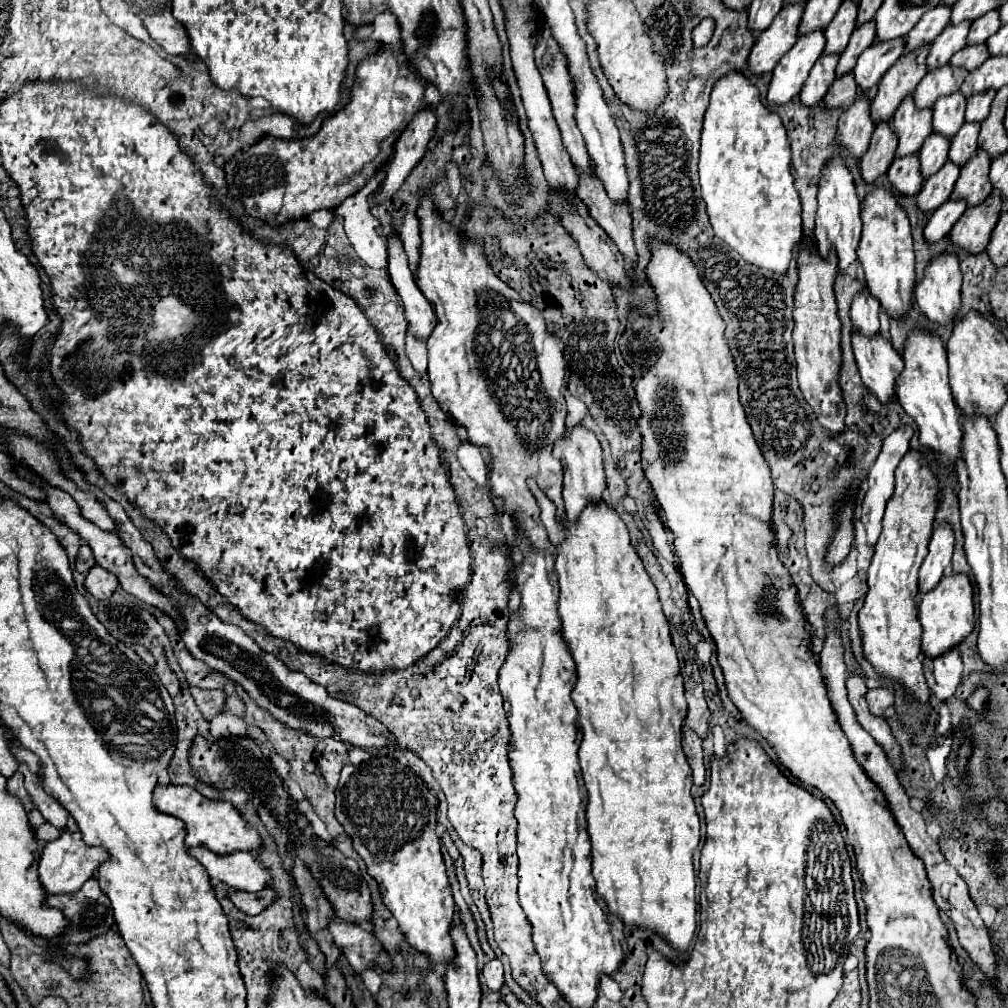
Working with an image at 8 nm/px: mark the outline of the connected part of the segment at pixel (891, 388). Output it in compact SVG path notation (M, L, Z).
M852 333L852 347L862 383L882 405L890 405L896 397L896 381L904 371L902 357L892 349L890 341L880 335L874 337L874 341L866 341L866 337Z

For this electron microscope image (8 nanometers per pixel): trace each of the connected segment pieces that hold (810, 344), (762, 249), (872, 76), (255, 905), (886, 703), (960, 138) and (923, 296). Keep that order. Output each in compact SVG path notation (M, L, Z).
M806 241L800 243L802 251L798 257L800 279L796 287L796 303L794 303L794 353L796 353L796 369L798 383L804 399L814 409L818 423L828 429L832 435L844 433L844 417L846 403L840 387L840 369L842 369L842 347L840 347L840 329L842 323L836 311L834 297L834 279L836 271L830 261L822 261L818 251L808 251Z
M732 71L714 85L702 129L700 187L714 233L736 249L744 261L786 275L792 251L804 235L800 219L802 203L790 173L790 143L778 113L760 103L758 89L742 73Z
M904 39L898 41L886 41L886 45L870 45L862 57L858 57L858 63L854 67L856 85L862 91L872 89L880 77L902 57L904 53Z
M264 887L258 893L246 893L246 891L232 891L228 897L230 901L246 915L258 915L266 905L270 905L270 901L274 901L274 889L272 887Z
M878 687L878 689L868 689L866 693L866 703L872 715L882 717L884 711L894 705L894 691L886 689L886 687Z
M962 125L962 129L954 135L952 139L952 145L950 145L950 161L958 167L964 167L966 161L972 157L974 149L978 147L976 145L976 137L978 137L978 131L980 131L980 125Z
M942 255L936 257L928 267L924 279L916 285L916 303L920 311L926 315L928 321L934 325L946 325L954 323L958 309L962 305L962 273L958 267L958 257L956 255Z

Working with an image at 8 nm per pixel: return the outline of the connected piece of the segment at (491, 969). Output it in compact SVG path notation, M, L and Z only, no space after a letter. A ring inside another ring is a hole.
M492 959L484 965L484 971L482 971L484 979L486 979L486 985L488 989L492 991L500 991L502 985L504 985L504 969L502 969L502 963L498 959Z

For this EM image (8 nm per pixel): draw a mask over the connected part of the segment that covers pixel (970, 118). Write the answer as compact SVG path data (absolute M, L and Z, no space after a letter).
M986 91L986 93L978 93L972 95L968 99L968 107L966 107L966 123L982 123L988 113L990 113L990 103L994 99L996 91Z

